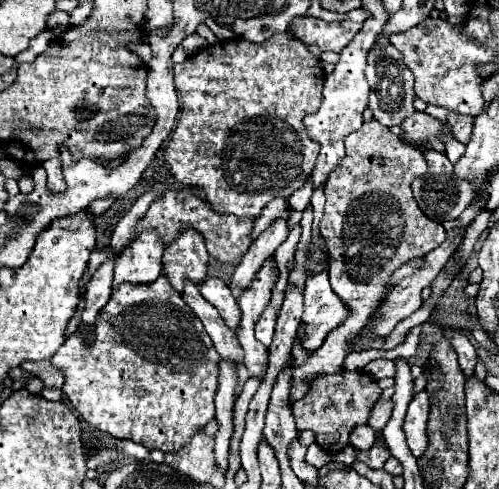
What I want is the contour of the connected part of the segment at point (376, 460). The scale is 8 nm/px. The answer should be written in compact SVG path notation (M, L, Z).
M375 441L373 443L373 447L371 449L367 449L367 451L357 451L357 461L363 461L367 467L371 467L371 469L383 469L383 463L387 461L391 457L391 453L389 453L389 447L387 447L387 443L385 441Z

